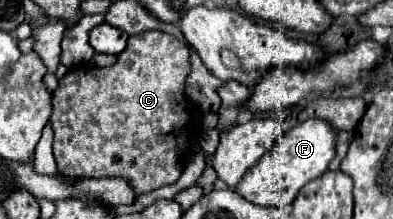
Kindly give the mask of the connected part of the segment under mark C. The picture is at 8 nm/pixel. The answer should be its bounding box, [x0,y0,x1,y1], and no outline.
[52,31,204,197]

